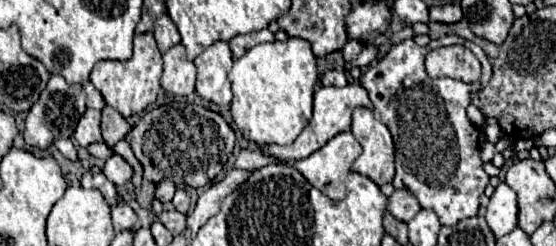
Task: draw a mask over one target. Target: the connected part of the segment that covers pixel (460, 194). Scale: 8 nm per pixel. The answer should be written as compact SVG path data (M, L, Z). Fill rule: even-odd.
M444 36L432 40L428 46L418 46L414 40L402 40L390 46L388 54L362 74L360 84L368 92L374 116L388 126L396 146L396 176L394 188L410 190L422 208L438 214L442 226L454 226L464 218L478 214L480 196L488 186L490 176L482 168L480 136L482 132L470 122L466 108L470 96L482 90L492 78L492 68L482 52L470 40L460 36ZM462 44L474 52L482 64L480 80L464 84L454 78L432 78L424 68L424 58L430 50L440 46ZM456 168L456 174L454 174Z

